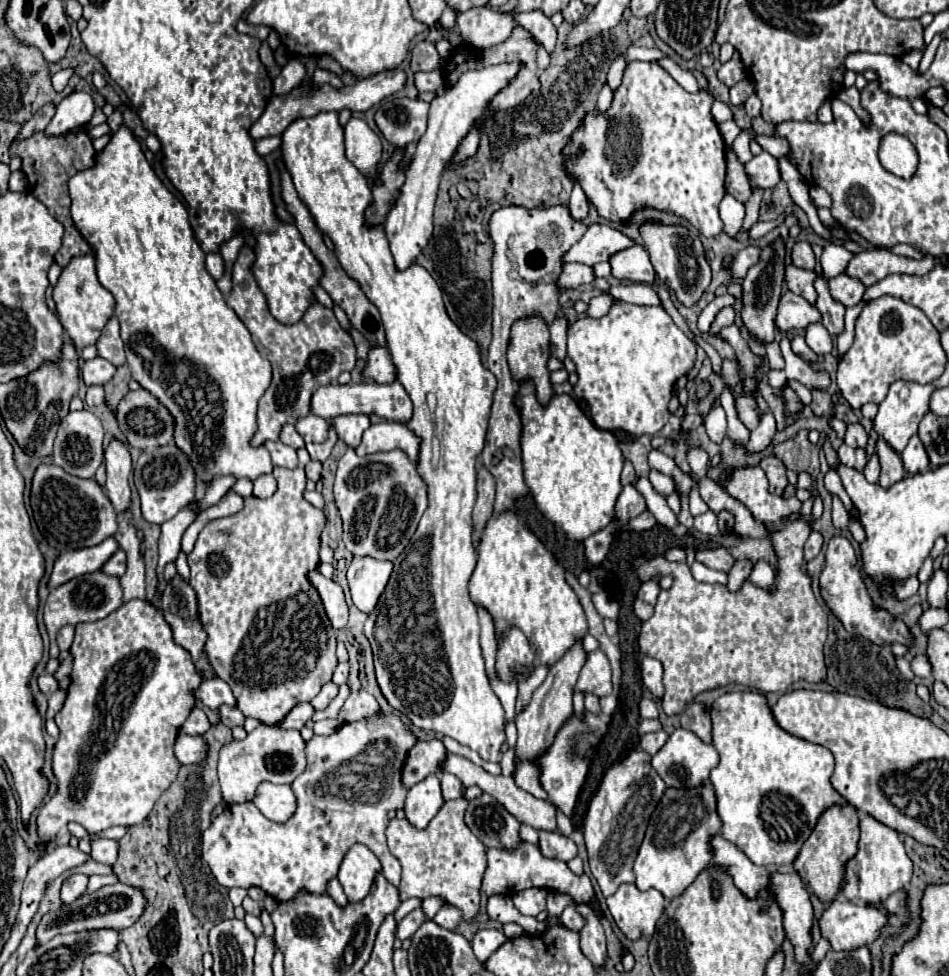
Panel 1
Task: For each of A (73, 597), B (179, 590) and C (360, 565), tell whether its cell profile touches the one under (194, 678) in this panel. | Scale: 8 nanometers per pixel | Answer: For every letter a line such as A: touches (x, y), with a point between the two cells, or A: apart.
A: touches (100, 619)
B: touches (181, 645)
C: apart

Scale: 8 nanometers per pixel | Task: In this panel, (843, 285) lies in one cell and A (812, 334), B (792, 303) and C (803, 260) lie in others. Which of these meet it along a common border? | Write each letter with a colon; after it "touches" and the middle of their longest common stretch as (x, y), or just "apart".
A: apart
B: apart
C: apart

